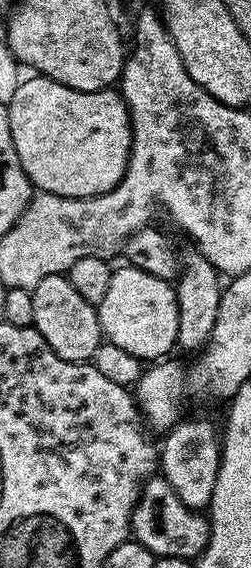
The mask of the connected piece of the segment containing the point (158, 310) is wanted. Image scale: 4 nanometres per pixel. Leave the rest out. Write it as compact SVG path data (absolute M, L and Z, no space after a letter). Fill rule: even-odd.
M121 266L114 267L104 301L96 304L103 340L125 349L127 353L132 353L132 357L143 361L165 360L169 356L166 354L170 350L173 352L178 342L178 292L175 284L169 279L152 277L152 273L144 273L144 269L139 267Z

